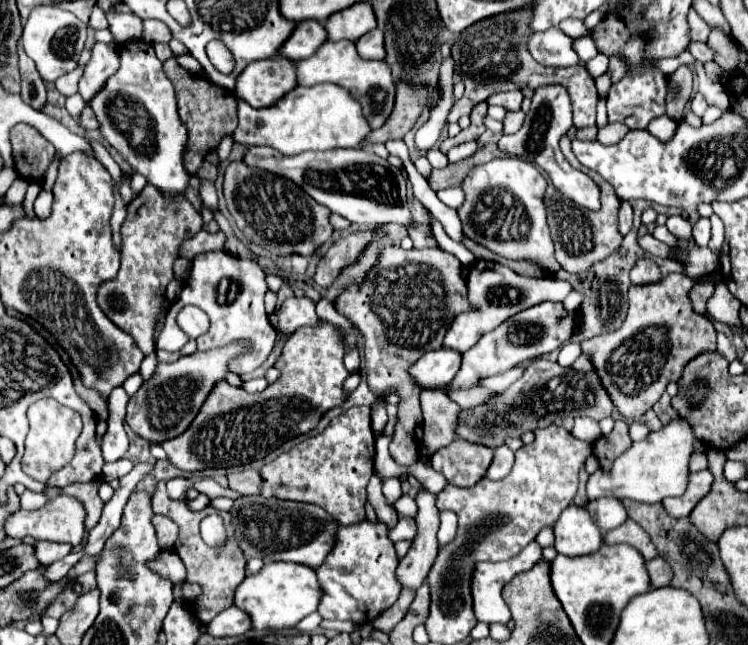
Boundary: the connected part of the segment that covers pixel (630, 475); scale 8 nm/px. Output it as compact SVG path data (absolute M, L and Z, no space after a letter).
M682 418L666 424L664 428L656 430L652 436L640 442L632 442L630 450L626 450L622 456L614 460L614 474L596 470L588 482L588 498L618 498L618 500L634 500L644 504L656 504L662 502L668 496L680 496L686 490L688 482L688 458L692 454L692 442L694 432L690 430L690 424Z

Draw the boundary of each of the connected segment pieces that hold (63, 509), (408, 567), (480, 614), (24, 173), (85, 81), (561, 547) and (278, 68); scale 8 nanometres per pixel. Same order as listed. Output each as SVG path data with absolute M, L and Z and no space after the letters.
M58 496L54 500L48 500L42 508L28 512L28 510L18 510L6 518L4 532L8 538L24 538L32 536L34 540L50 540L50 542L66 542L70 546L78 546L84 538L84 510L82 504L76 502L76 498L66 498Z
M422 490L416 496L418 502L418 534L412 540L410 552L400 560L396 568L396 578L402 588L418 590L422 582L426 580L436 556L438 556L438 508L436 508L436 496Z
M532 542L530 546L526 546L516 558L510 558L510 560L504 560L504 562L496 562L496 564L486 564L486 562L478 562L476 564L476 570L472 572L472 584L470 584L470 590L472 590L472 600L474 600L474 614L478 618L478 622L486 622L486 624L492 624L492 622L500 622L500 624L508 624L510 622L510 610L508 606L504 604L500 592L502 588L520 572L524 570L530 570L542 556L542 550L536 542Z
M16 124L10 130L12 158L18 176L26 182L42 182L54 156L54 148L30 124Z
M96 42L92 46L92 56L84 68L84 74L78 82L82 98L90 102L90 98L102 88L102 84L106 82L106 78L110 78L110 74L114 74L114 70L118 70L118 46L112 42Z
M568 506L554 524L554 548L564 556L588 556L602 546L602 532L586 508Z
M282 56L250 62L236 78L234 94L254 108L266 108L278 102L296 86L296 64Z

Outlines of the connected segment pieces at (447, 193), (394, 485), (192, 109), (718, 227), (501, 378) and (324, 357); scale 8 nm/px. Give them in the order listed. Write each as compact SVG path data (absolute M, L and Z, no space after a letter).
M444 188L444 190L440 190L438 192L438 198L446 204L446 206L450 206L450 208L458 208L458 206L462 206L462 202L464 202L464 192L462 192L462 188Z
M390 478L390 480L386 480L386 484L384 484L384 496L386 496L386 502L394 508L394 502L402 496L402 488L400 488L400 478Z
M170 58L164 62L164 72L166 76L172 80L174 88L176 88L176 100L178 100L178 112L182 122L188 128L188 150L186 150L186 170L190 174L196 174L196 170L200 168L204 156L212 150L218 148L220 140L228 134L234 132L234 128L238 126L238 104L236 98L230 94L230 90L224 90L216 84L212 84L206 78L200 78L198 74L192 74L188 70L184 70L176 58Z
M710 216L710 222L712 222L712 238L710 238L708 248L714 250L714 254L720 254L720 248L724 242L724 224L718 216Z
M516 366L516 368L508 370L508 372L502 372L502 374L494 376L494 378L486 378L484 382L480 382L480 386L492 388L492 390L496 390L496 392L502 392L502 390L506 390L514 380L518 380L522 374L524 374L524 368L522 368L522 366Z
M320 320L314 328L298 328L284 344L276 368L280 370L280 378L258 394L216 382L190 428L180 438L162 442L168 460L184 472L240 466L260 460L282 442L314 430L330 408L346 400L342 382L350 372L344 368L344 346L336 326L326 320Z

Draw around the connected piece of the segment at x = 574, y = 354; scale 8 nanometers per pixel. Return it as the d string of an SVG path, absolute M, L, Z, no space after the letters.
M568 342L560 348L560 354L558 354L558 364L560 366L570 366L578 356L582 354L582 348L580 348L580 342Z

